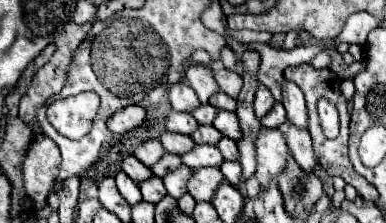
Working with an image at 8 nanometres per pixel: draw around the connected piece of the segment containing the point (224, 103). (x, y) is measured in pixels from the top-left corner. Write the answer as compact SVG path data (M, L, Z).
M218 91L216 95L212 95L208 103L210 103L210 105L214 105L216 109L226 109L226 111L236 111L236 99L228 97L228 95L226 95L226 93L222 93L222 91Z

